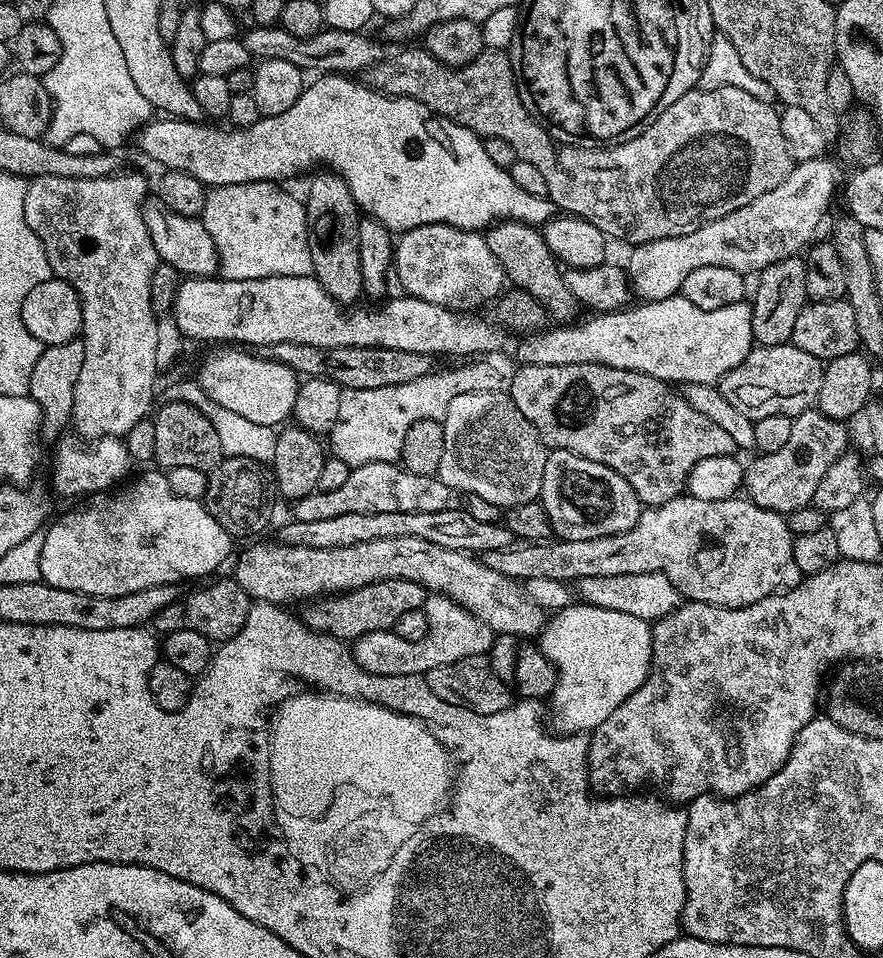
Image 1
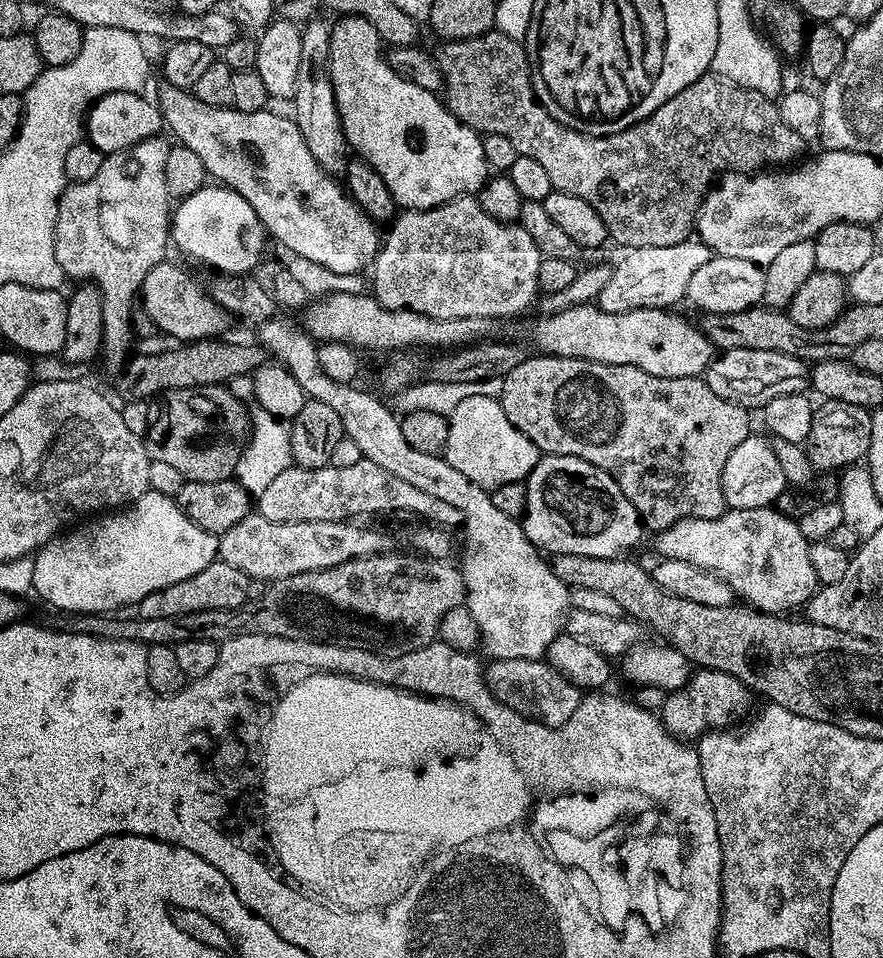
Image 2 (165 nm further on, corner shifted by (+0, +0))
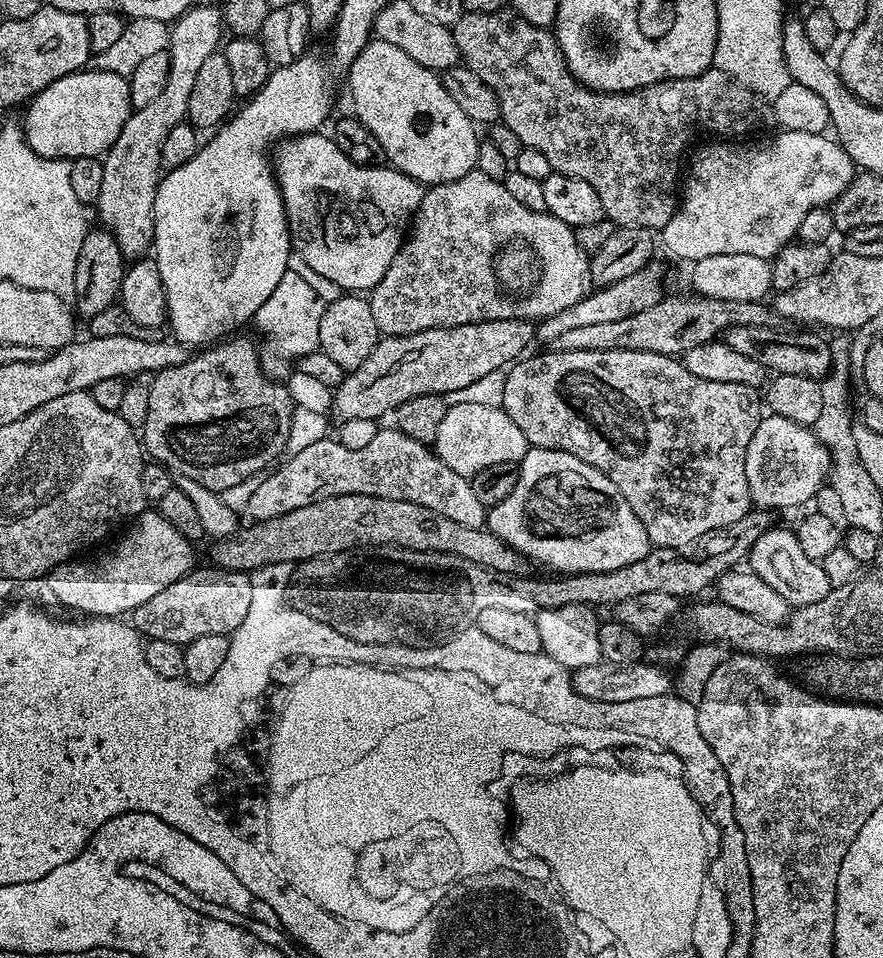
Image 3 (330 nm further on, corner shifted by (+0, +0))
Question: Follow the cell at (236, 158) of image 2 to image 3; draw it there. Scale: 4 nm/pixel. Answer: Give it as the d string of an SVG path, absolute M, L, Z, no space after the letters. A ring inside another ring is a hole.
M320 130L285 138L279 141L275 152L276 185L284 199L288 233L292 235L295 255L304 259L305 266L314 275L337 284L340 290L364 294L375 288L378 282L382 282L382 274L390 270L394 254L398 254L398 250L404 245L412 218L424 197L425 185L391 166L350 162L350 158L346 158L346 154L338 150L331 135Z

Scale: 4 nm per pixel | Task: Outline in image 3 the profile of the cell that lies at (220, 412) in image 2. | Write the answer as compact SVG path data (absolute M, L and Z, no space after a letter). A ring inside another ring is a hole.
M244 334L205 347L197 351L200 352L197 356L196 353L189 355L186 362L155 373L149 386L149 414L142 429L143 447L155 463L164 465L176 476L190 478L218 493L238 486L238 482L259 477L265 469L275 465L285 455L290 438L294 405L288 397L288 389L283 383L275 384L260 373L260 356L256 353L255 342L240 335Z

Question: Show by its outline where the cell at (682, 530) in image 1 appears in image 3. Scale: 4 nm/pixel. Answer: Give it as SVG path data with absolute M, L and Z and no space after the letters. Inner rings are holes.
M780 527L769 528L766 534L762 534L762 538L758 538L758 542L754 542L751 552L748 553L747 567L754 574L758 574L758 578L762 578L766 586L771 586L777 594L782 594L782 598L786 598L786 602L793 609L822 602L822 598L826 598L826 594L833 589L830 578L826 578L826 570L822 570L820 561L806 558L791 527Z

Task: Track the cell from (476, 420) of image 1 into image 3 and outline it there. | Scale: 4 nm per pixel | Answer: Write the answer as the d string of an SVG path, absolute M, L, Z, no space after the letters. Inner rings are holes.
M475 402L453 404L449 407L446 418L442 418L442 426L438 426L438 438L434 445L436 455L454 470L454 474L462 474L471 478L478 470L486 470L486 466L498 466L498 462L515 464L523 460L530 445L526 434L514 426L514 418L506 415L503 407L477 406Z

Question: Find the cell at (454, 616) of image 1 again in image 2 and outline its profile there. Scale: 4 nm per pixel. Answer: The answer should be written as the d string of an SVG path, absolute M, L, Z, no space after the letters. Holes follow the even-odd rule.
M251 275L224 276L224 284L211 285L210 294L224 307L224 311L233 317L241 316L244 320L256 324L255 339L269 353L272 352L277 361L287 368L294 378L298 378L298 386L302 386L305 397L309 400L326 402L331 406L344 427L344 434L357 443L358 450L362 450L365 460L374 462L374 466L382 466L382 470L394 474L394 478L402 478L402 482L410 482L410 486L423 490L434 498L442 498L449 506L462 510L464 523L462 531L468 535L468 548L464 552L464 561L459 561L458 567L464 579L466 593L466 607L468 613L478 622L478 630L482 637L482 648L489 652L492 660L505 660L506 658L526 658L539 660L547 653L550 642L561 635L566 624L566 617L570 611L570 589L552 573L551 565L543 560L545 557L538 551L536 545L530 543L528 535L524 533L524 526L520 520L510 518L510 514L502 514L494 507L492 493L489 489L478 486L478 482L470 482L466 474L454 470L450 462L443 455L422 454L422 450L414 450L410 442L406 442L400 425L401 417L391 407L387 408L372 392L363 392L356 388L355 383L334 382L334 378L325 376L320 371L318 362L318 344L313 340L299 323L279 316L278 304L273 299L273 293L263 288L258 281L252 280Z

